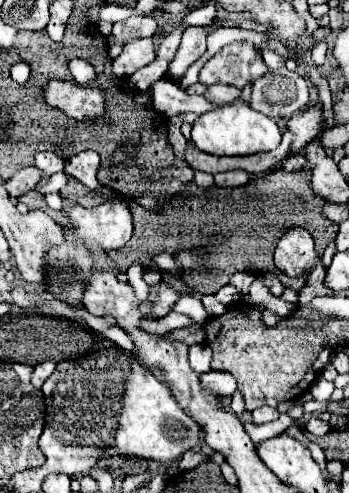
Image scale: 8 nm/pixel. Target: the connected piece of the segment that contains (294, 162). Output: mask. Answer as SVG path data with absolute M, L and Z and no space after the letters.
M301 153L299 155L291 155L283 163L283 171L301 171L303 165L305 165L305 157Z

